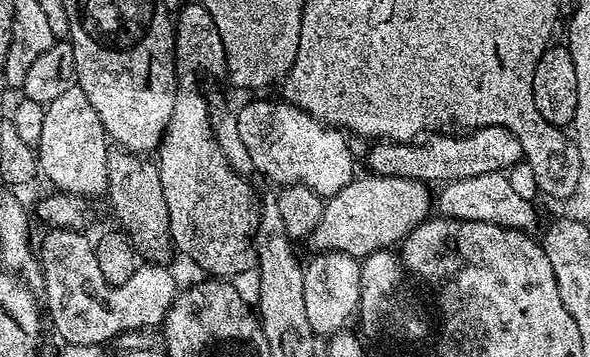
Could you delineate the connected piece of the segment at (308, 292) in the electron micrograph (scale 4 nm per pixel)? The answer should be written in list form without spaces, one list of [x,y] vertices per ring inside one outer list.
[[[326,251],[315,254],[314,259],[303,268],[304,307],[309,327],[315,336],[333,336],[343,330],[350,317],[359,310],[362,300],[361,262],[343,251]]]

